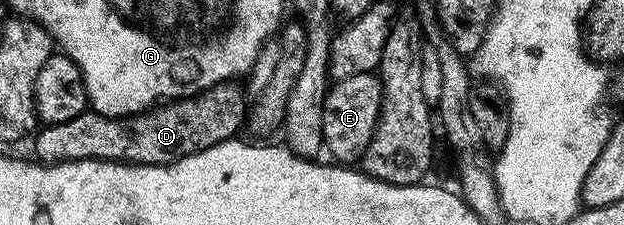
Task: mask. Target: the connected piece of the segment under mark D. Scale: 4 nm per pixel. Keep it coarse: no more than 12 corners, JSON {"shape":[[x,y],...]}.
{"shape":[[235,80],[129,118],[44,125],[43,164],[168,166],[234,139]]}

